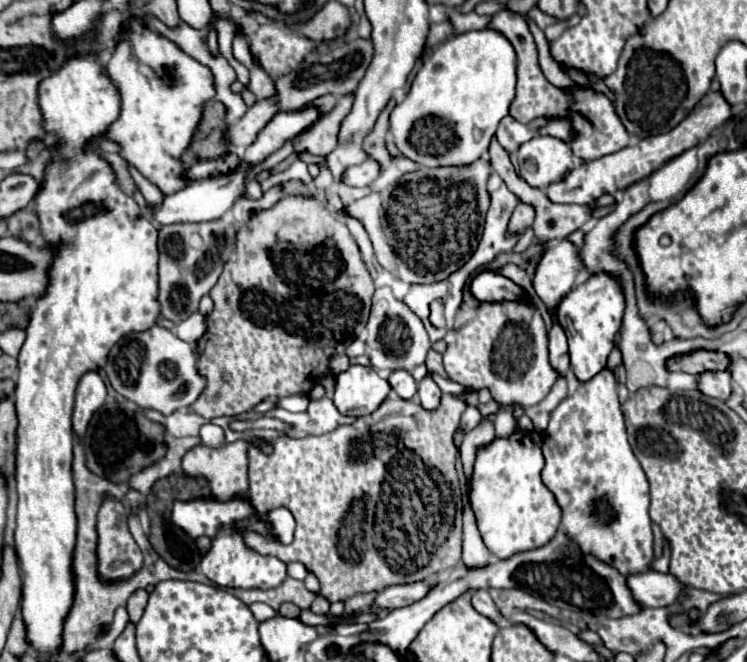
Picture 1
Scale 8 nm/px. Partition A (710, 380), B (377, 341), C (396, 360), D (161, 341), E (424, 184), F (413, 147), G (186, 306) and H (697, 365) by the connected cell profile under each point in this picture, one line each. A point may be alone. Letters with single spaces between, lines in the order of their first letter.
A
B C
D
E
F
G
H

